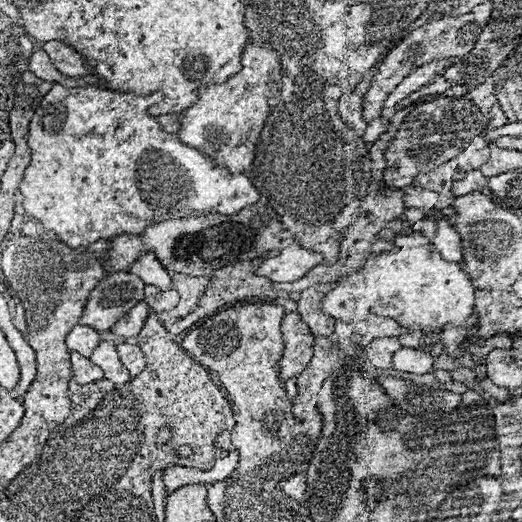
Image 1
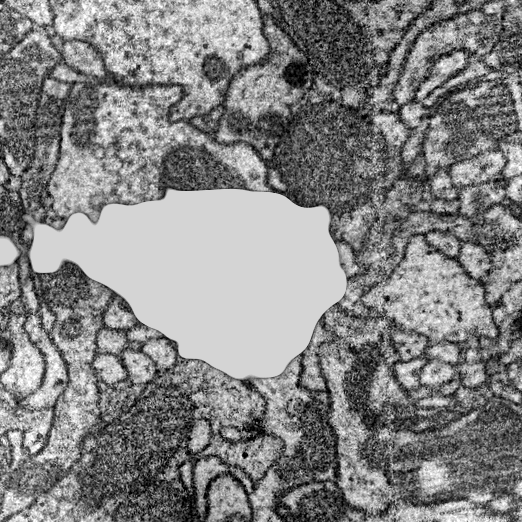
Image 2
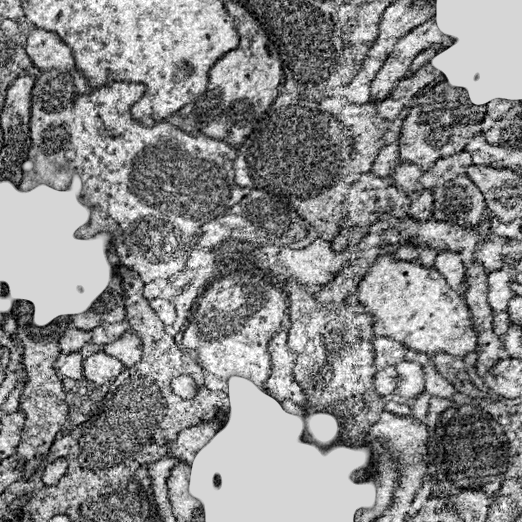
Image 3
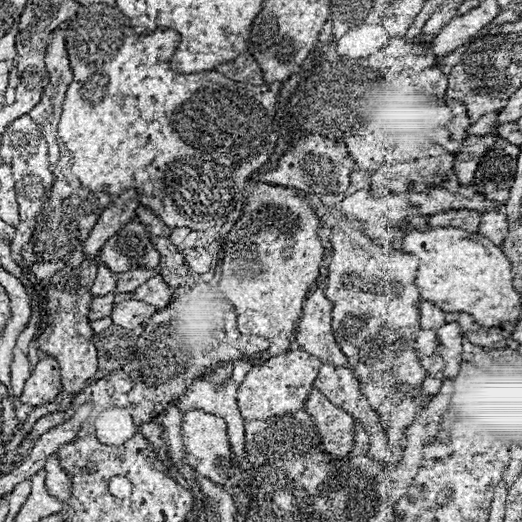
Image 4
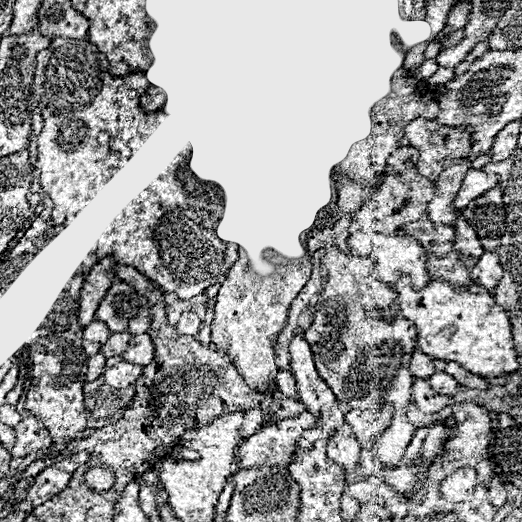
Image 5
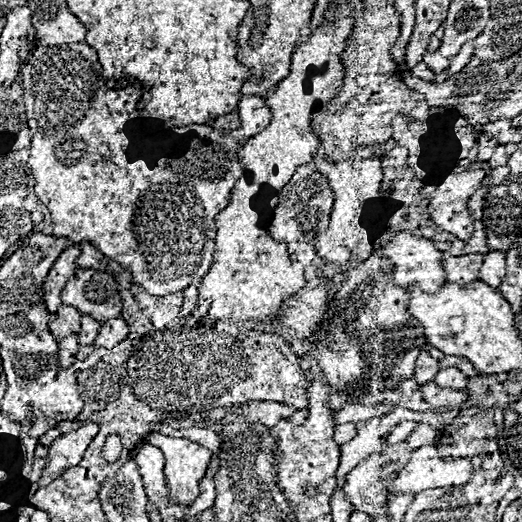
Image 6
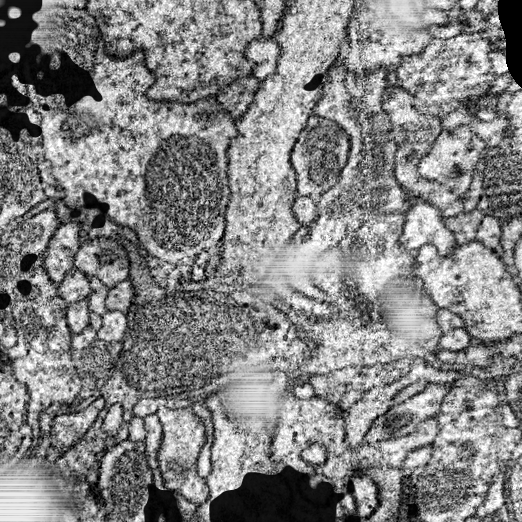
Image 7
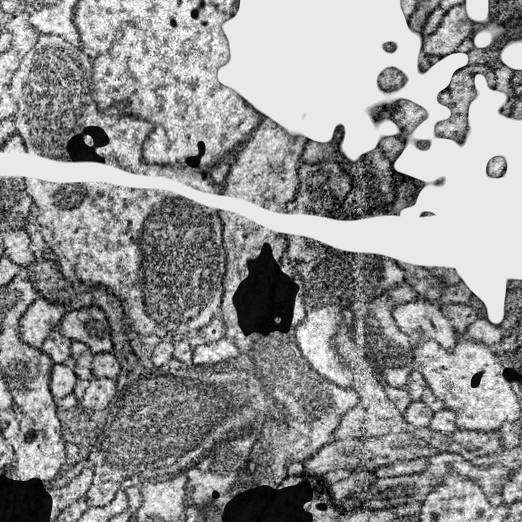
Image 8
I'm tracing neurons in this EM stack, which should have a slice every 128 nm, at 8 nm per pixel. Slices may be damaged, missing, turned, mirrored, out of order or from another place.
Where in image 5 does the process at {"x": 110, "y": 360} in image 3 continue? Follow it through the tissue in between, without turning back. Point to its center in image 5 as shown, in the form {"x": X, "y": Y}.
{"x": 121, "y": 375}

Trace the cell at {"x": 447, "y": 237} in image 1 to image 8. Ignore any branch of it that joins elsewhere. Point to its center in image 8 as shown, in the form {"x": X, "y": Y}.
{"x": 482, "y": 330}

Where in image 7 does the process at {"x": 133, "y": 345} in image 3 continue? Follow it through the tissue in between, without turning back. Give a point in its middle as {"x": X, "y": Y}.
{"x": 121, "y": 298}

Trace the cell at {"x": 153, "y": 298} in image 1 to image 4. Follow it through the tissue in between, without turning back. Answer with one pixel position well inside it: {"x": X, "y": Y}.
{"x": 200, "y": 261}

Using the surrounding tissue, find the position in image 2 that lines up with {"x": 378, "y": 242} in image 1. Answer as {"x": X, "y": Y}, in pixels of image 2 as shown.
{"x": 406, "y": 234}

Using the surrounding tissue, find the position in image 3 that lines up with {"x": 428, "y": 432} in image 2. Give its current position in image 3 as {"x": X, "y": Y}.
{"x": 396, "y": 430}

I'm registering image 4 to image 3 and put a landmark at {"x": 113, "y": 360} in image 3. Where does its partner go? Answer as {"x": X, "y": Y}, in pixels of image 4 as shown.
{"x": 146, "y": 302}

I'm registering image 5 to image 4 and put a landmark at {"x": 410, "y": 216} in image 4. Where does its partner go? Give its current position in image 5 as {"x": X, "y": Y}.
{"x": 395, "y": 252}

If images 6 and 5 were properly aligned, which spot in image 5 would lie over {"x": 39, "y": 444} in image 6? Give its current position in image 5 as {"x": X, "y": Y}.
{"x": 35, "y": 463}

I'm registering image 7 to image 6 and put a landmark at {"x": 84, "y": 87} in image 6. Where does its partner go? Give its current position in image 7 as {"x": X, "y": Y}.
{"x": 87, "y": 51}

